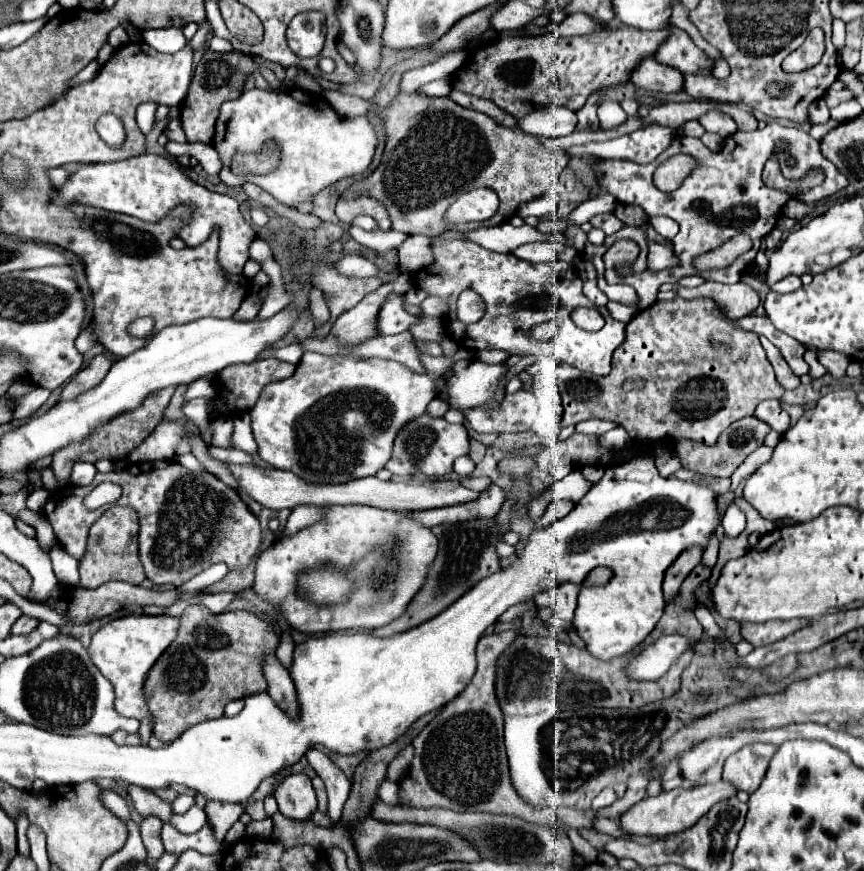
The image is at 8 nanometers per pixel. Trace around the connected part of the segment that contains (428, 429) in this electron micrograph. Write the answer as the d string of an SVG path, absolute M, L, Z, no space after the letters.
M417 418L397 434L397 442L393 446L393 456L387 462L387 470L395 476L411 476L411 474L425 474L425 476L445 476L453 470L453 460L459 456L469 454L469 436L461 424L449 424L443 418Z

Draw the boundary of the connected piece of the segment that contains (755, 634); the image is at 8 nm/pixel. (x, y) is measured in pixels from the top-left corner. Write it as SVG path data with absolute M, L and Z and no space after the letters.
M775 620L775 622L765 622L765 624L741 624L741 634L747 642L753 646L763 646L763 644L773 644L789 634L793 634L797 628L807 626L809 620Z

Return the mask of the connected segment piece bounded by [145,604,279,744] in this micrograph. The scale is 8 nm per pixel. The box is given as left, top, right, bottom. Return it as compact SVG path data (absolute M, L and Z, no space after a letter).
M201 604L189 606L181 616L179 636L161 654L145 682L147 706L155 716L153 734L169 744L189 726L221 718L227 702L265 690L257 660L261 660L261 652L275 652L277 644L273 628L247 610L211 614Z

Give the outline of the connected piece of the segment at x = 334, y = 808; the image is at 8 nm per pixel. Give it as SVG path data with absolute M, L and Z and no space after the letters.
M317 748L309 750L307 756L309 764L315 768L315 772L323 778L325 782L325 788L327 788L327 794L329 794L329 808L327 808L327 814L331 816L333 822L337 822L341 818L341 810L343 810L343 804L349 796L349 790L351 790L351 782L347 780L347 776Z

